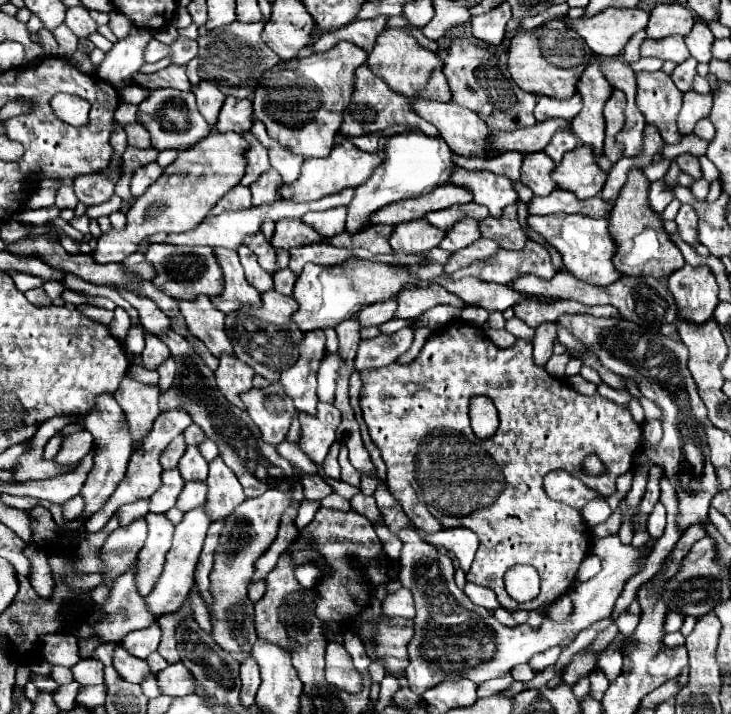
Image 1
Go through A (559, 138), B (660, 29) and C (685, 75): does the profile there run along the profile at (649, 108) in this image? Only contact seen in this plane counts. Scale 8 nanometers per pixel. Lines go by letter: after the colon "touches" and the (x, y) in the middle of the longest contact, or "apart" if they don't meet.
A: apart
B: apart
C: touches (676, 85)

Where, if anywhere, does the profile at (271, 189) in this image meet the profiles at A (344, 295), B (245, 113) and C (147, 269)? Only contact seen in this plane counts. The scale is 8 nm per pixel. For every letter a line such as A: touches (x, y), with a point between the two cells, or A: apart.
A: apart
B: apart
C: apart

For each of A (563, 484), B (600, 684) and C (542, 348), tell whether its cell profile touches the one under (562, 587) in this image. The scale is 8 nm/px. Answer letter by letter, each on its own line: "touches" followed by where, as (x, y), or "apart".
A: touches (575, 477)
B: apart
C: touches (533, 356)

